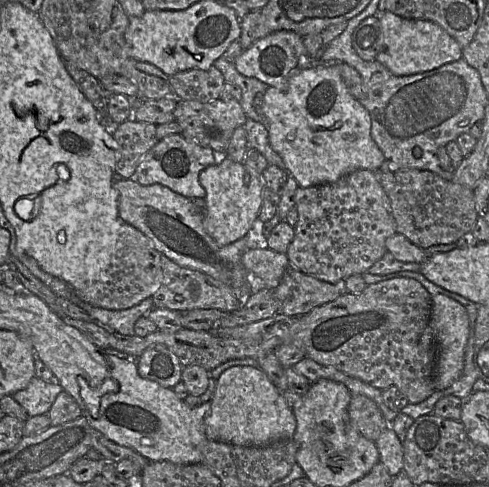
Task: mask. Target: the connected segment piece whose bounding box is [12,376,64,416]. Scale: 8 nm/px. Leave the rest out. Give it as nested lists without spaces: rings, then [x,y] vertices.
[[[35,376],[27,387],[15,392],[12,397],[29,416],[47,414],[63,387],[60,384],[46,382]]]

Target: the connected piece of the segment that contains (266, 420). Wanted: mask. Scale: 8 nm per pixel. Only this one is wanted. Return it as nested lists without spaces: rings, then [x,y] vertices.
[[[233,366],[216,380],[210,408],[204,419],[207,439],[241,446],[264,446],[291,439],[296,418],[282,392],[259,367]]]

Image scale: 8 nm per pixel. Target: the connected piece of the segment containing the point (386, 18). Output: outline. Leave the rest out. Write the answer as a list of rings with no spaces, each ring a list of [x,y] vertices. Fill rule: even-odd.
[[[389,11],[376,15],[382,31],[382,44],[376,60],[397,76],[408,76],[436,69],[444,64],[462,59],[463,47],[434,22],[406,19]]]

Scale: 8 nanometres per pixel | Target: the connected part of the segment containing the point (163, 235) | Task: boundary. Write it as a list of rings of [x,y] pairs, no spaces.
[[[115,176],[120,217],[145,234],[155,248],[177,264],[205,273],[227,284],[241,285],[252,279],[243,267],[241,257],[248,249],[248,233],[228,245],[219,245],[205,229],[204,213],[191,199],[160,184],[142,185],[135,179]]]

